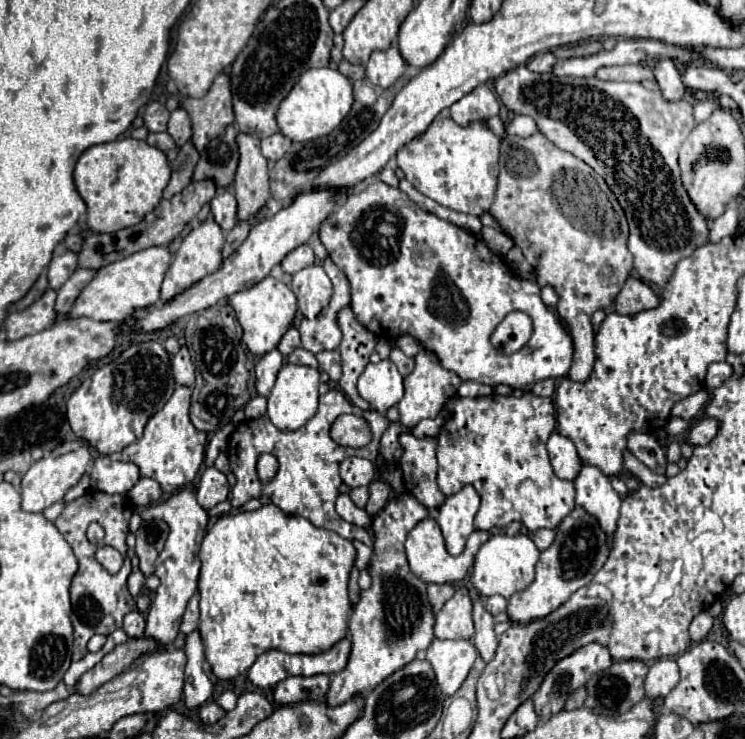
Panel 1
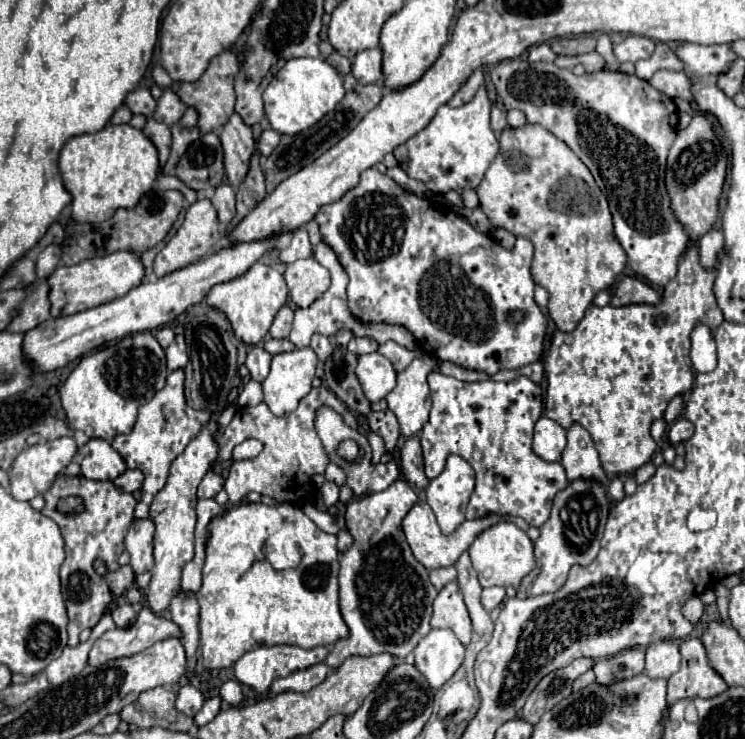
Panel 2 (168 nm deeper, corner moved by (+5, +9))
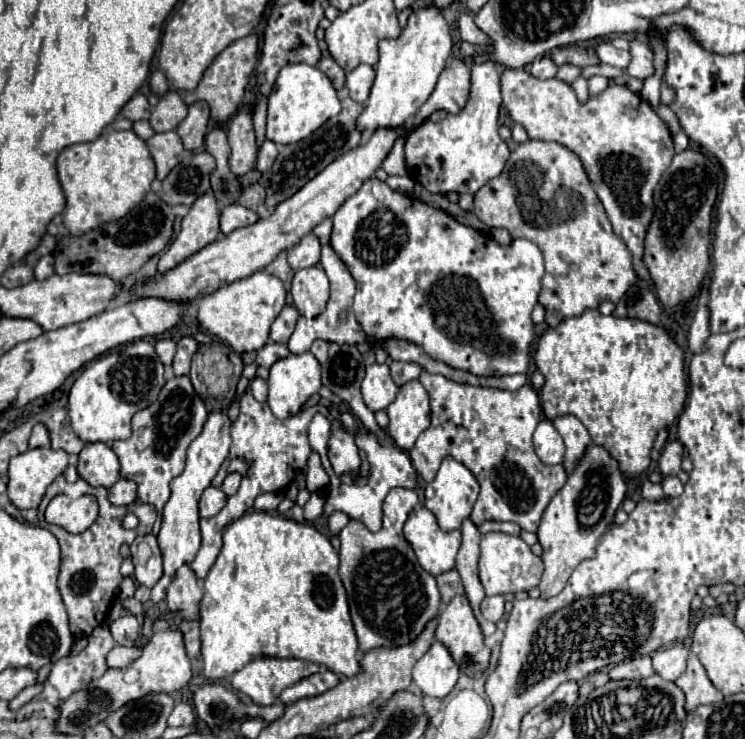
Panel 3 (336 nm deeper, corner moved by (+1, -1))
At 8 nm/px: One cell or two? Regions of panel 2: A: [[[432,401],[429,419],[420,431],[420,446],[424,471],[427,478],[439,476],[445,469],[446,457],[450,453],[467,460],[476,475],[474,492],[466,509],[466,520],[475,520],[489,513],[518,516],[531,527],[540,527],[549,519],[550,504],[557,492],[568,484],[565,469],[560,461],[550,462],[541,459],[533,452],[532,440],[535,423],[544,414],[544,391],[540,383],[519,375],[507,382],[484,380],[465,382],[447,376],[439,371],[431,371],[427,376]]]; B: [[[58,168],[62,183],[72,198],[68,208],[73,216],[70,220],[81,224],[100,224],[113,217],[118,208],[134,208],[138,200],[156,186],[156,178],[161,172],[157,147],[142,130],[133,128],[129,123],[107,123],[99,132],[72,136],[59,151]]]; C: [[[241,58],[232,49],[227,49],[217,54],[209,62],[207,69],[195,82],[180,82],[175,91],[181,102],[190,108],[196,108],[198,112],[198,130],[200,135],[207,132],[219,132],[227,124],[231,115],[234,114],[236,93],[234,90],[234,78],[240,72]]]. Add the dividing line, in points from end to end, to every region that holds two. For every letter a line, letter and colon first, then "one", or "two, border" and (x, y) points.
A: one
B: one
C: one

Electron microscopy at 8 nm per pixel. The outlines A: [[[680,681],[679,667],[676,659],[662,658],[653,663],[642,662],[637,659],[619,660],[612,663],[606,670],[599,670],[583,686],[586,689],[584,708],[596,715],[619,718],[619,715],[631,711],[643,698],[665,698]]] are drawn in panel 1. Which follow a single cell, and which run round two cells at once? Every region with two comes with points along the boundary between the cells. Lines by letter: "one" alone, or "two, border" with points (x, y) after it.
A: two, border (649, 665), (643, 683), (645, 697)

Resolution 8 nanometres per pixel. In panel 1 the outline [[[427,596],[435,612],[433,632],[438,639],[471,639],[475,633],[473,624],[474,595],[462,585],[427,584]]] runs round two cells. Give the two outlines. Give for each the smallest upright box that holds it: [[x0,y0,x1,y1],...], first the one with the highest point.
[[427,584,457,612],[433,585,475,639]]

